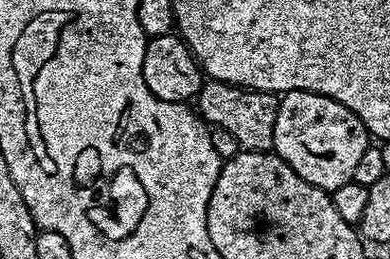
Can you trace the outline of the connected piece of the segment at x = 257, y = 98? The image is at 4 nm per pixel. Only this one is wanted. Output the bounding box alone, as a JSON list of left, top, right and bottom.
[196,79,279,151]

